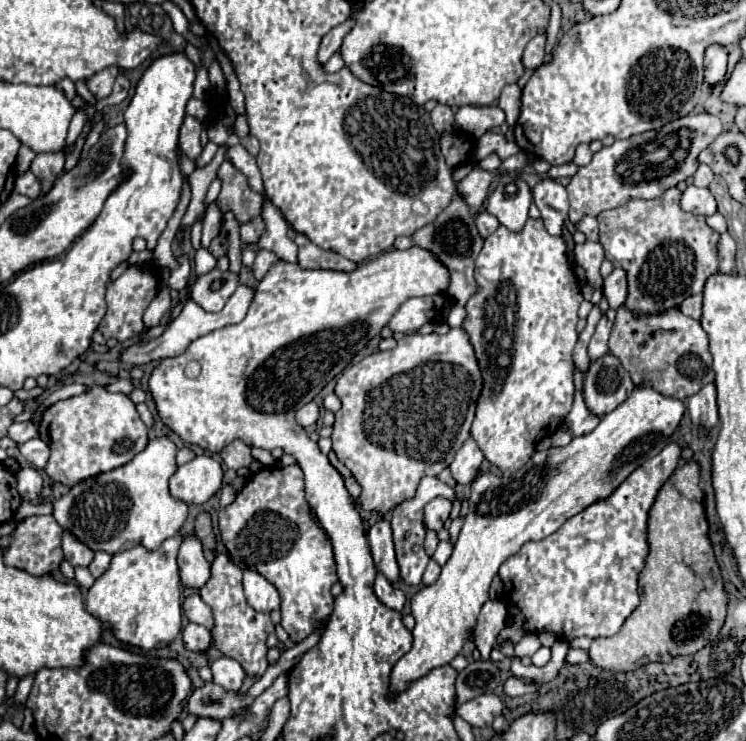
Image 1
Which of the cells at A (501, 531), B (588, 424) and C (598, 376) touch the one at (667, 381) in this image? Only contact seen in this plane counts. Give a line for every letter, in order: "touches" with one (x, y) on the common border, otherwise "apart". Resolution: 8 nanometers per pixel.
A: touches (661, 393)
B: apart
C: touches (623, 367)

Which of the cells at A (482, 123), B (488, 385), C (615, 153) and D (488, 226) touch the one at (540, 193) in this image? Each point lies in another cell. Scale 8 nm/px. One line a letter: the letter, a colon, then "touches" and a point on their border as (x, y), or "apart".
A: apart
B: touches (546, 229)
C: touches (568, 200)
D: apart

